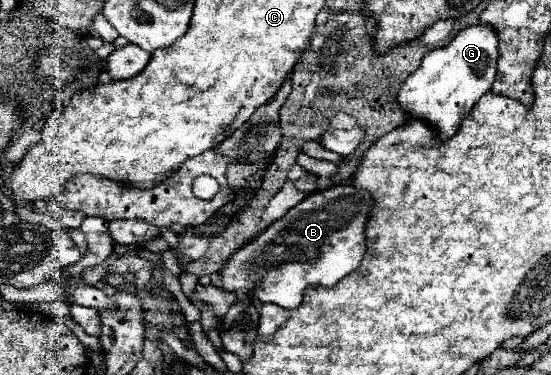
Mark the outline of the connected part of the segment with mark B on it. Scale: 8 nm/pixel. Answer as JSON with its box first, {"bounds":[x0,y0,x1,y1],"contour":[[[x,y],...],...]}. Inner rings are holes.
{"bounds":[220,185,370,309],"contour":[[[352,185],[312,193],[284,217],[266,227],[254,241],[246,243],[226,259],[220,273],[220,287],[226,293],[250,293],[260,303],[274,303],[296,309],[306,287],[332,287],[352,273],[364,257],[364,223],[370,213],[370,195]]]}

